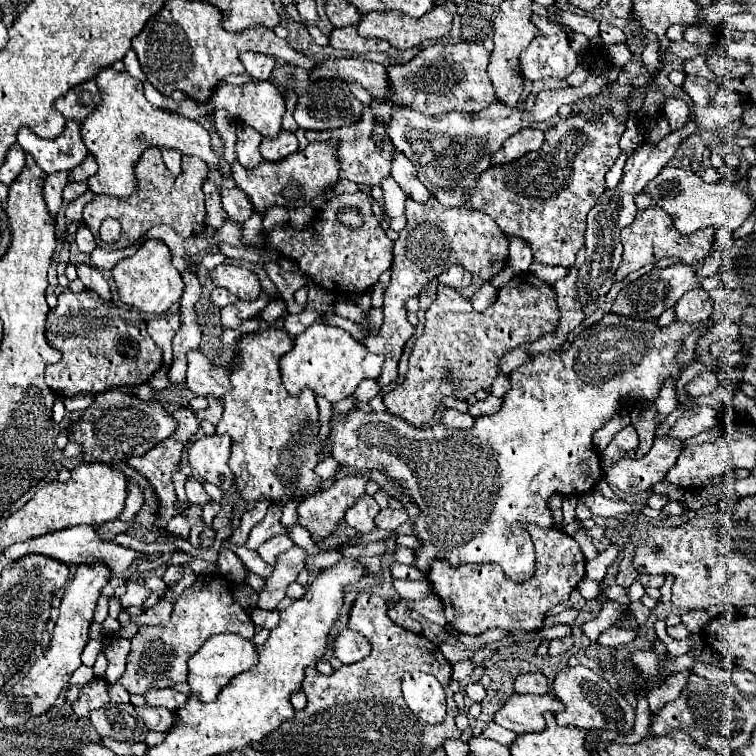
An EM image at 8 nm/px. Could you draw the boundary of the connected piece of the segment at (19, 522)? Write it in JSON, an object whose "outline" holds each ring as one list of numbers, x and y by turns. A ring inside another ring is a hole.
{"outline":[[80,463,70,471,70,479,66,483,52,481,38,489,36,497,32,497,20,511,10,515,4,523,2,531,6,533,6,543,28,541,38,535,46,535,64,527,88,523,88,525,104,525,122,515,126,501,126,477,122,471,106,465,106,463]]}

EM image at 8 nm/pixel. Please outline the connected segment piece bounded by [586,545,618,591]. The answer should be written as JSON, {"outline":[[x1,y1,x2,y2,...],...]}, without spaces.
{"outline":[[610,545,596,559,592,559,592,561,586,563,586,577,588,579,594,579,600,585,602,591,604,591,602,583,604,583,604,577,606,577,606,569,608,569,608,565,612,565,612,561,616,557,618,557,618,547,616,545]]}

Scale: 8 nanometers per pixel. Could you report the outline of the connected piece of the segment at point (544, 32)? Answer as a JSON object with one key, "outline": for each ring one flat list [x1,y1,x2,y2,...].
{"outline":[[532,15,532,23,538,35,520,55,524,77,530,81,544,77,566,79,578,65,578,53,570,47,566,33,552,25,548,17]]}

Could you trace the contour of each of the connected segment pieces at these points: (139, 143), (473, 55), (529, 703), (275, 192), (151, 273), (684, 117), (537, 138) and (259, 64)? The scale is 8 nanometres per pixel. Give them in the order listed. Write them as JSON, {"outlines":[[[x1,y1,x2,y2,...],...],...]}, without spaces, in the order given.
{"outlines":[[[112,67,98,69,94,77,96,87,100,87,102,103,88,115,82,123,82,139,88,151,98,161,98,171,88,179,88,185,94,193,110,193,116,197,126,197,136,187,134,163,142,155,142,149,148,145,156,147,172,147,180,149,184,155,196,155,206,161,210,167,220,167,220,155,212,149,212,137,206,127,198,121,190,121,186,117,170,115,162,109,156,109,146,101,142,91,142,81,130,77,128,73,114,71]],[[480,43,430,45,422,49,412,61,388,67,392,87,398,93,392,97,392,101,422,111,424,115,440,115,448,111,480,111,498,99,486,75,488,57,490,53]],[[514,693,496,713,494,721,510,731,532,733,544,729,544,713,558,713,562,703,550,695,518,695]],[[316,141,310,143,306,149,288,155,288,159,280,159,280,163,268,163,266,159,248,171,240,167,240,163,232,165,232,175,236,185,250,197,256,211,264,213,268,205,280,207,298,207,310,203,316,195,326,191,330,185,336,185,340,179,340,161,338,161,338,145,340,141]],[[148,239,140,245,140,249,134,255,120,259,112,269,112,277,118,287,118,297,122,303,152,315,166,313,174,303,180,301,184,293,184,281,172,265,172,255,168,247,160,239]],[[666,99,664,105,662,105,662,113,666,115,668,123,670,123,670,129,676,131,680,129,682,125,688,123,690,119,690,105,682,99]],[[526,127,526,129,518,131,516,135,512,135,508,141,504,141,502,149,492,155,492,163,496,163,496,165,508,163,508,161,512,161,512,159,522,157,522,155,528,153,528,151,540,149,542,143,544,143,544,133,542,133,542,129]],[[252,51,240,53,240,61,246,67,246,73,260,81,268,79,272,69,276,67,276,61,272,59,272,55,260,55,260,53,252,53]]]}

